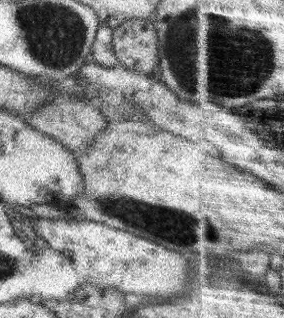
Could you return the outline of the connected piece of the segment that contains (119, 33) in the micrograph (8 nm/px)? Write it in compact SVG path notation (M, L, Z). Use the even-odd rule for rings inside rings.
M133 18L122 22L112 32L112 48L125 68L149 75L159 62L159 44L154 21Z

